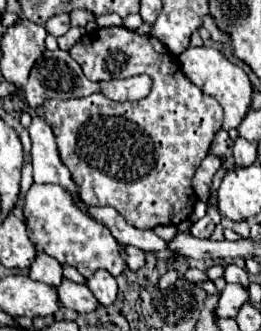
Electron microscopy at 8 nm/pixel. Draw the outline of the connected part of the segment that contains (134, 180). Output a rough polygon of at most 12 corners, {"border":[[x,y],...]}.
{"border":[[103,27],[69,53],[151,93],[47,99],[87,207],[137,229],[193,213],[223,123],[155,37]]}

